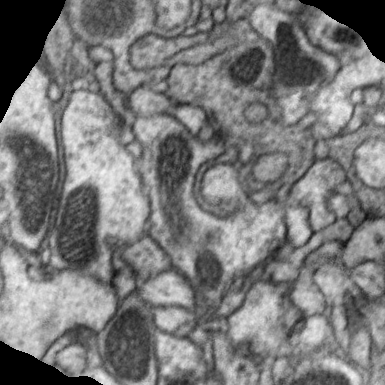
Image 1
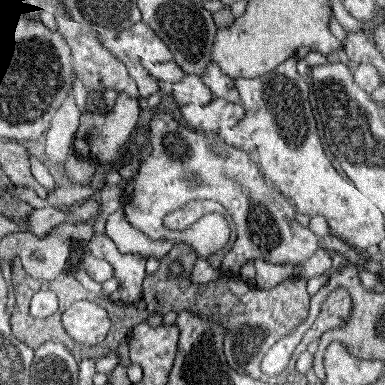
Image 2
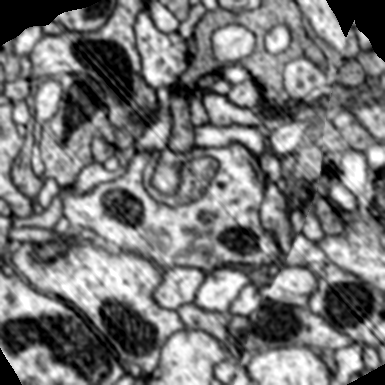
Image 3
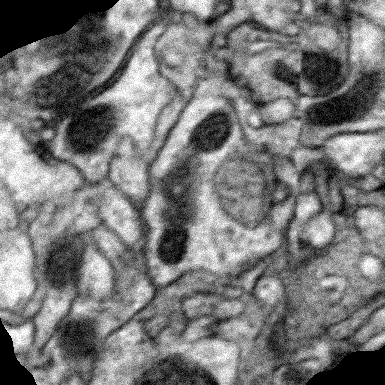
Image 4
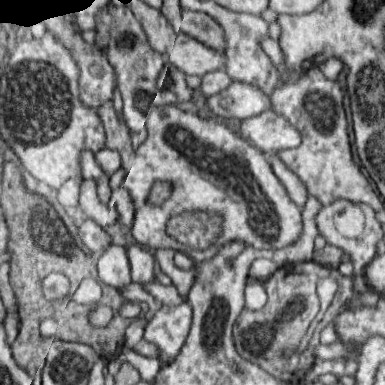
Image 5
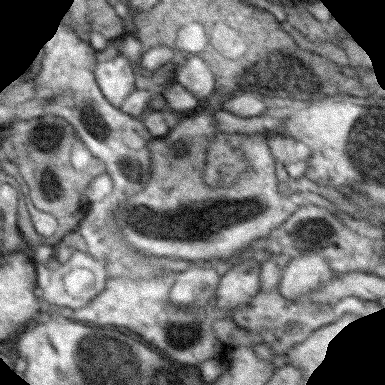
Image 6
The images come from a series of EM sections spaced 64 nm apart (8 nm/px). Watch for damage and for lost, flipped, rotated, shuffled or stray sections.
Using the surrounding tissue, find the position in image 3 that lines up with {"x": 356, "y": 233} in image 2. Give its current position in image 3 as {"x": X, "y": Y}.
{"x": 39, "y": 249}

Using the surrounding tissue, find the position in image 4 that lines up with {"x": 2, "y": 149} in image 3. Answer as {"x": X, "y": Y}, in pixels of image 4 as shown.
{"x": 276, "y": 13}

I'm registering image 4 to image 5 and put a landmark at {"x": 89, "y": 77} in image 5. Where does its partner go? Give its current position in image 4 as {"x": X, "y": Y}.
{"x": 123, "y": 354}

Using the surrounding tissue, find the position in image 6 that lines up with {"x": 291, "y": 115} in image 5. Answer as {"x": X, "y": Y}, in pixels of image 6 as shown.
{"x": 199, "y": 308}

